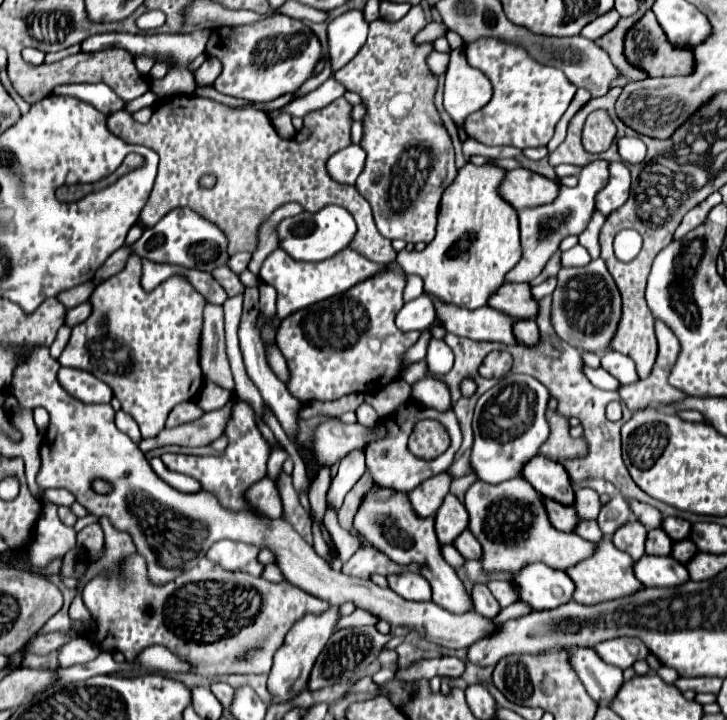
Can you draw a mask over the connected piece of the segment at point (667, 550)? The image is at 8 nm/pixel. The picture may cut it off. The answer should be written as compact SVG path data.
M650 530L648 532L648 546L646 554L652 556L670 556L672 554L672 540L664 530Z

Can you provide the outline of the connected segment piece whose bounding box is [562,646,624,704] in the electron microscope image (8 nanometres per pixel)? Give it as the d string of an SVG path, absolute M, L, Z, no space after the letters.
M562 648L568 654L572 668L582 680L586 692L598 702L608 704L608 698L616 696L616 690L622 686L622 670L612 664L606 664L594 648Z

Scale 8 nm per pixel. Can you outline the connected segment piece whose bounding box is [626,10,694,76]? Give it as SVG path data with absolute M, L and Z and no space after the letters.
M646 12L644 18L628 32L626 36L626 56L632 64L644 68L648 72L648 76L686 76L686 74L692 74L694 70L694 54L692 50L682 50L682 48L676 48L672 46L666 36L662 34L662 28L660 24L656 22L656 16L654 12Z

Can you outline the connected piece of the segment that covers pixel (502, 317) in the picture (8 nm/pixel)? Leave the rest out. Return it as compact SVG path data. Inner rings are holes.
M432 298L436 304L436 312L444 328L456 336L464 336L480 342L500 342L514 346L514 318L504 312L498 312L490 306L482 306L480 310L460 310L458 306L448 306L438 298Z

